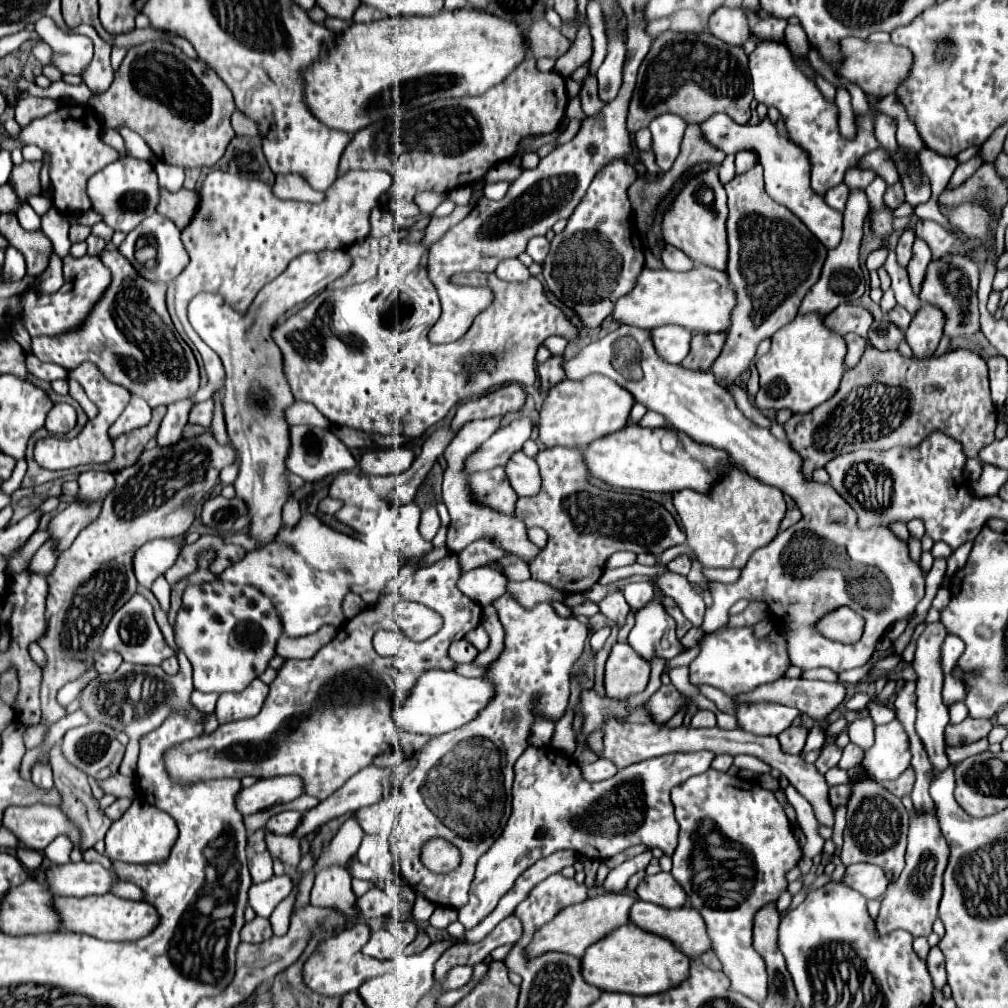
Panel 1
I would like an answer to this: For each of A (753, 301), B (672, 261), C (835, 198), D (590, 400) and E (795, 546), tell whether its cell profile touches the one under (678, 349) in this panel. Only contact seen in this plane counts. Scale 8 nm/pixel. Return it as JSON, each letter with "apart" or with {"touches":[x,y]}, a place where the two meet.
{"A":"apart","B":"apart","C":"apart","D":"apart","E":{"touches":[656,351]}}

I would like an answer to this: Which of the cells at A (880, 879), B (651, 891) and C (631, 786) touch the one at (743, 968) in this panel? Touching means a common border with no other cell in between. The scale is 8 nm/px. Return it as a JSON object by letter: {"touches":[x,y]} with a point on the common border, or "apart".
{"A":"apart","B":{"touches":[680,886]},"C":{"touches":[673,806]}}

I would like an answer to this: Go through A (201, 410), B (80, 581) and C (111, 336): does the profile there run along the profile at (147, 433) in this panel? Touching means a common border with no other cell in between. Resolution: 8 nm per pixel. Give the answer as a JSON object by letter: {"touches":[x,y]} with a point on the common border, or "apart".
{"A":"apart","B":{"touches":[134,463]},"C":{"touches":[160,405]}}

